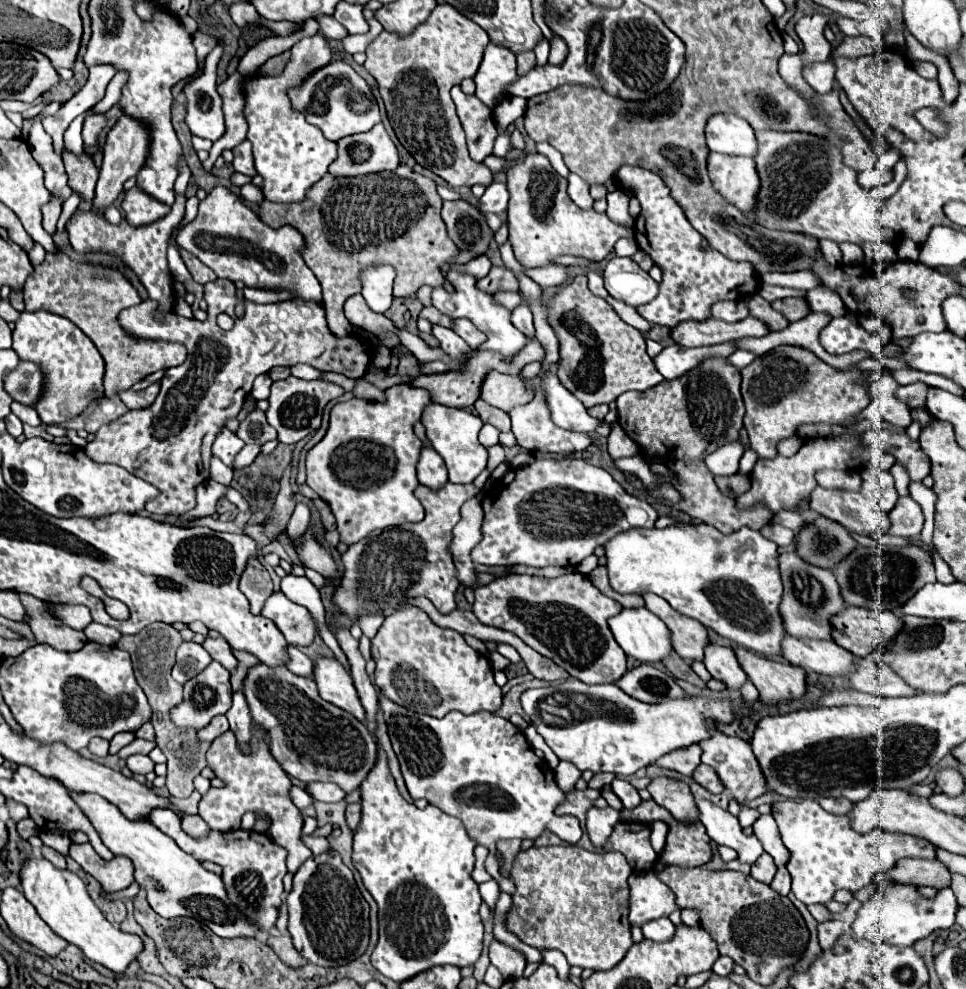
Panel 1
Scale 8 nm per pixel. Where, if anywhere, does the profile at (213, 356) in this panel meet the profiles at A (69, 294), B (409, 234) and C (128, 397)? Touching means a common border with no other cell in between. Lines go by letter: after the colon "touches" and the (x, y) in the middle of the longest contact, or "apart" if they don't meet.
A: touches (151, 338)
B: touches (324, 312)
C: touches (153, 400)

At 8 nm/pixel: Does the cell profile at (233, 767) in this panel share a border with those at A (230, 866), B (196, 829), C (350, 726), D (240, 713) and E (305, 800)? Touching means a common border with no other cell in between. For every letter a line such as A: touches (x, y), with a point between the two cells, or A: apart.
A: touches (281, 847)
B: touches (204, 821)
C: touches (269, 750)
D: touches (237, 742)
E: touches (291, 800)

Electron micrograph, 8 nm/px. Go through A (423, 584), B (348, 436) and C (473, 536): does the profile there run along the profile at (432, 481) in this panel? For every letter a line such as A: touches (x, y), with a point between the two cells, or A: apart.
A: touches (433, 489)
B: touches (415, 466)
C: apart

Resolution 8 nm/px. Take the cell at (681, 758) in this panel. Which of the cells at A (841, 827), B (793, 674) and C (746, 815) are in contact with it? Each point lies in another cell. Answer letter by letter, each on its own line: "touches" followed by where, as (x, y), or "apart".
A: apart
B: apart
C: apart

